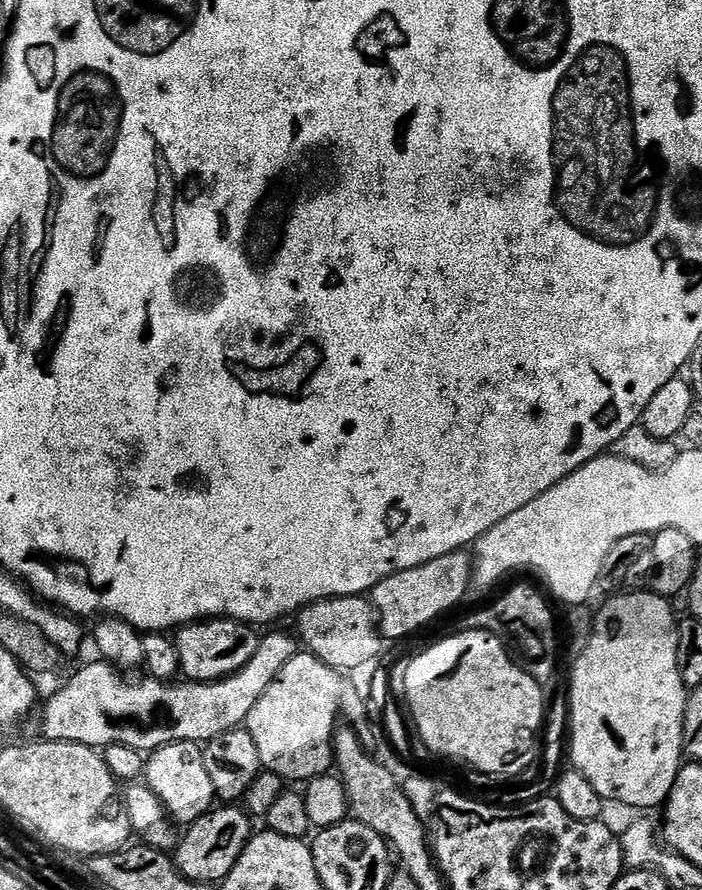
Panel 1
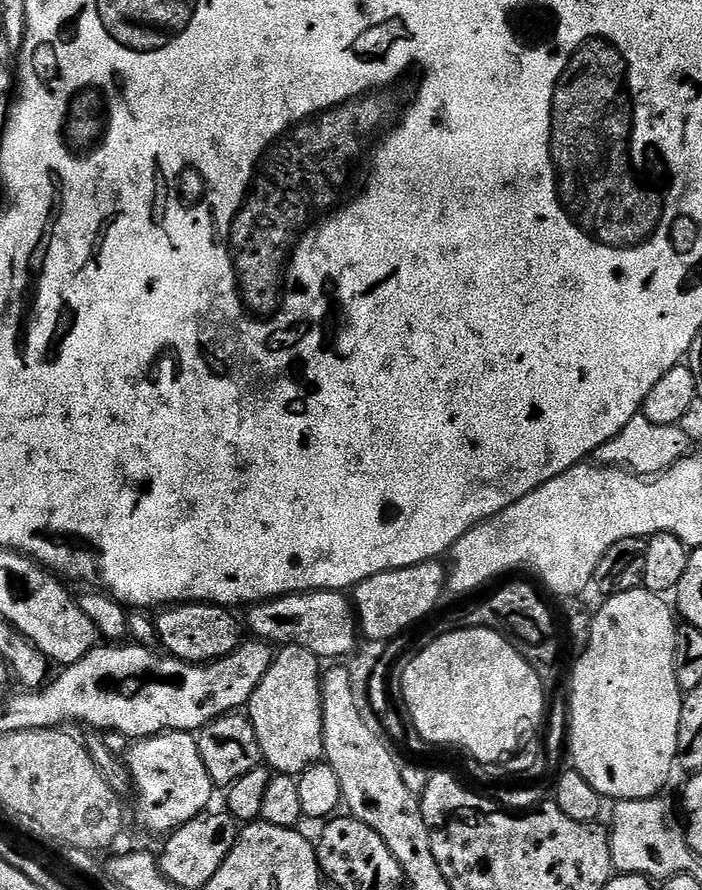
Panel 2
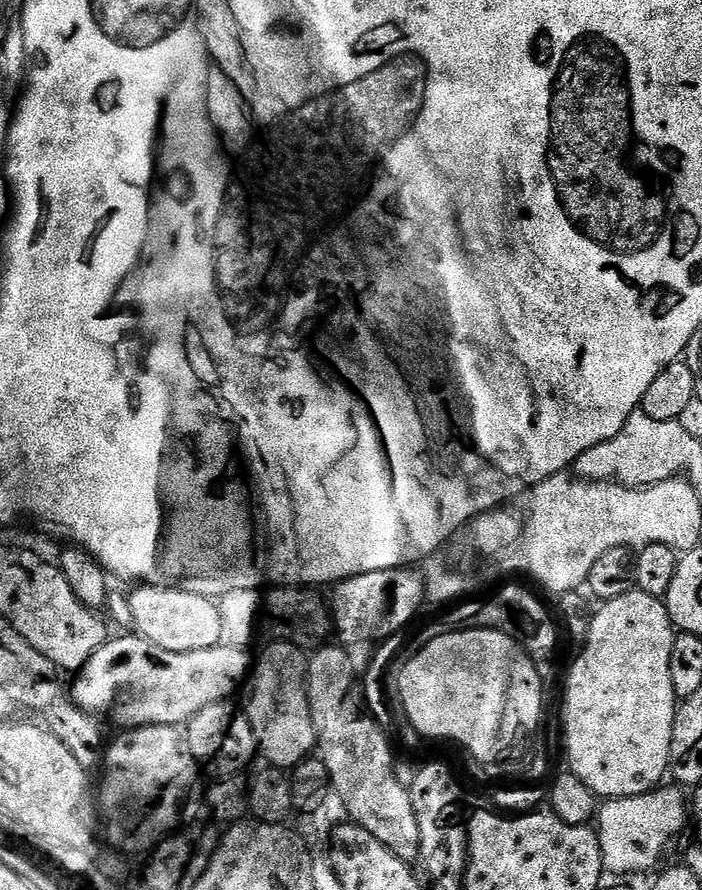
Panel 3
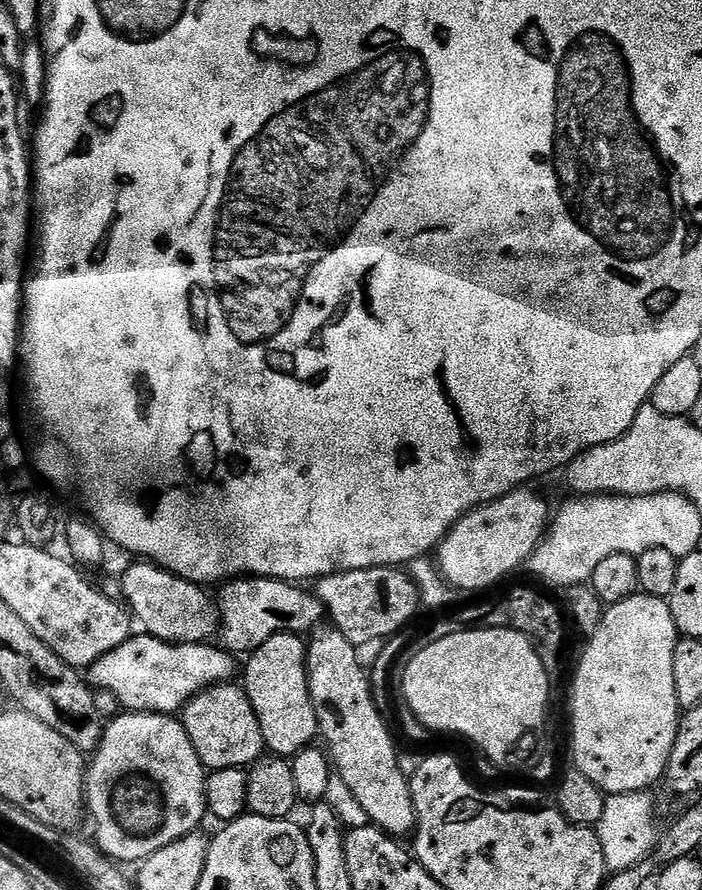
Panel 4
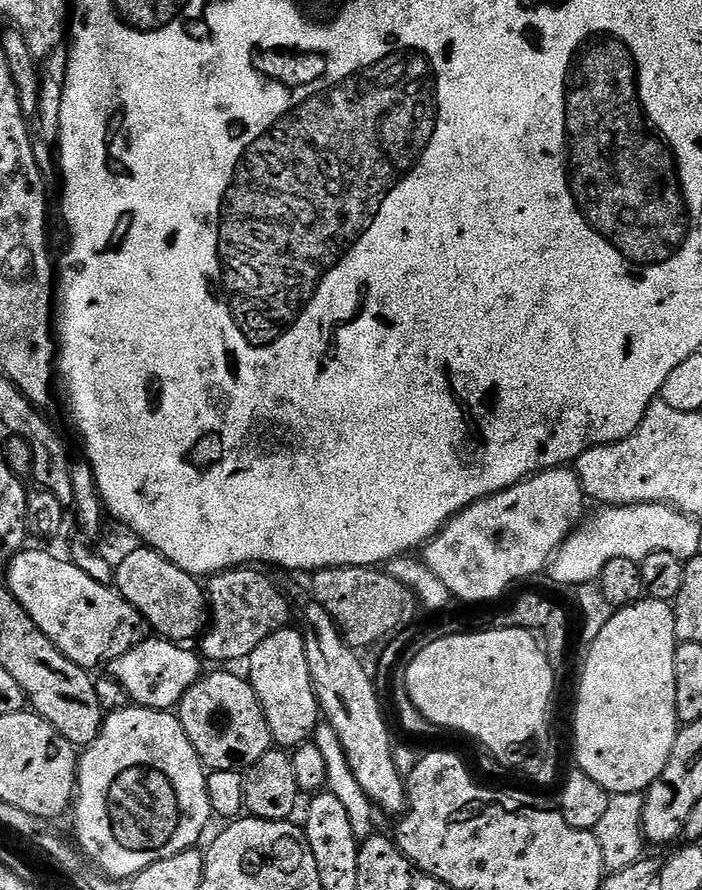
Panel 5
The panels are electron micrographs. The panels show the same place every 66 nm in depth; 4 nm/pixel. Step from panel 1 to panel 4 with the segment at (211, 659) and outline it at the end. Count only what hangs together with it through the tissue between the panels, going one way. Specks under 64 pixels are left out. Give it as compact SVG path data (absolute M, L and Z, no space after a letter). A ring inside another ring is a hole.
M132 562L124 572L124 596L127 607L138 621L145 633L156 636L168 644L203 644L211 641L218 632L218 609L213 597L207 596L205 589L198 584L192 584L173 572L157 567L151 562Z

